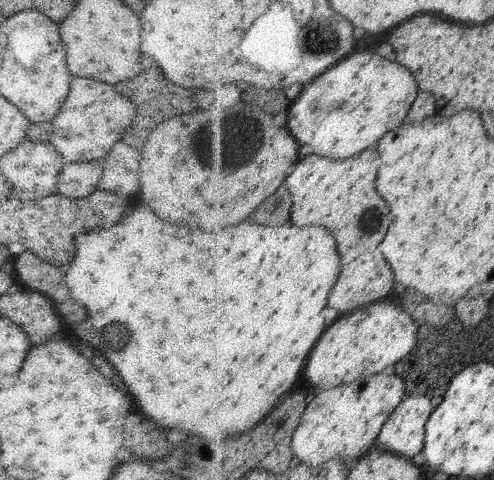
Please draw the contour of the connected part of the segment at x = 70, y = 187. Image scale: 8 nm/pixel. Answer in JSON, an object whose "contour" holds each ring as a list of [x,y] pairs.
{"contour":[[[103,160],[64,163],[57,192],[72,200],[86,198],[98,189],[102,173]]]}

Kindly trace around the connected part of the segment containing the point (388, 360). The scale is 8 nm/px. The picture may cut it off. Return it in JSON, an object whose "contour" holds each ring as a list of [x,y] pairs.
{"contour":[[[387,298],[340,317],[317,343],[306,375],[320,389],[335,389],[364,377],[390,372],[418,346],[418,328],[410,312]]]}

